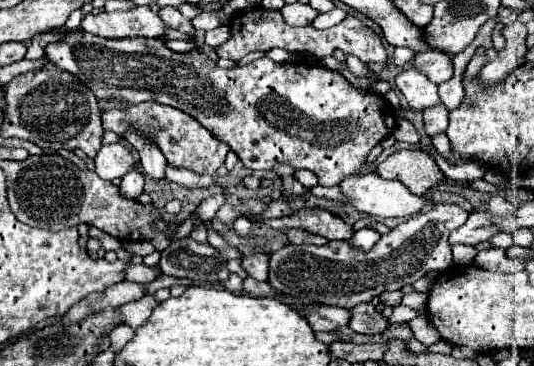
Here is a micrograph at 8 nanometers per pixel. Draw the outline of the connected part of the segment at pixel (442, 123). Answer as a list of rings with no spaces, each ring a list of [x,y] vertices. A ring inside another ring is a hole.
[[[444,103],[440,105],[434,105],[432,109],[426,109],[424,111],[424,131],[426,135],[436,135],[436,133],[442,133],[446,131],[448,127],[448,109]]]

